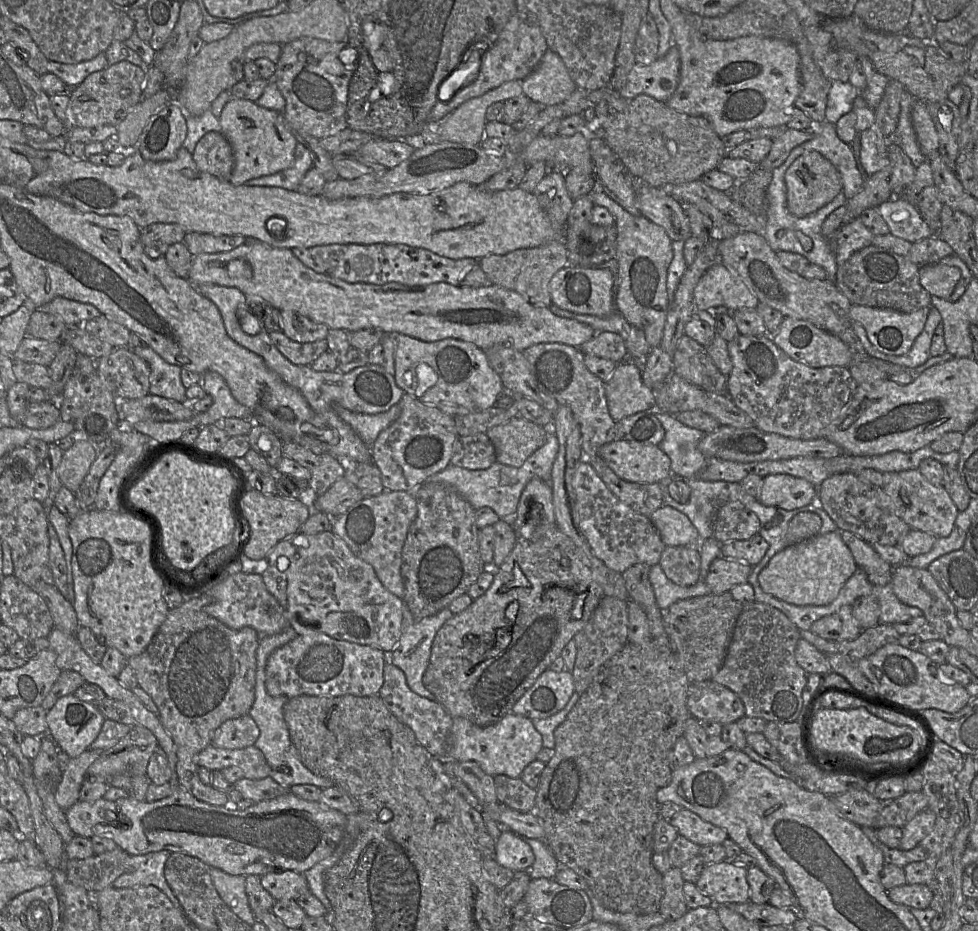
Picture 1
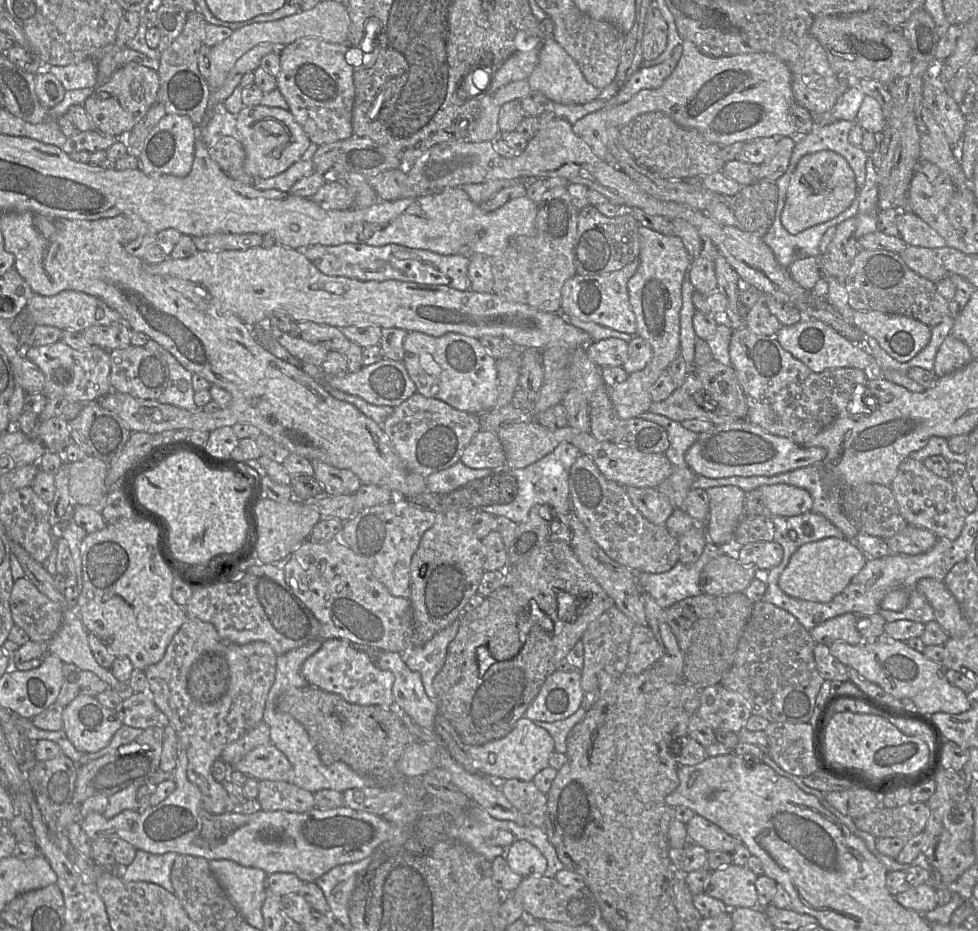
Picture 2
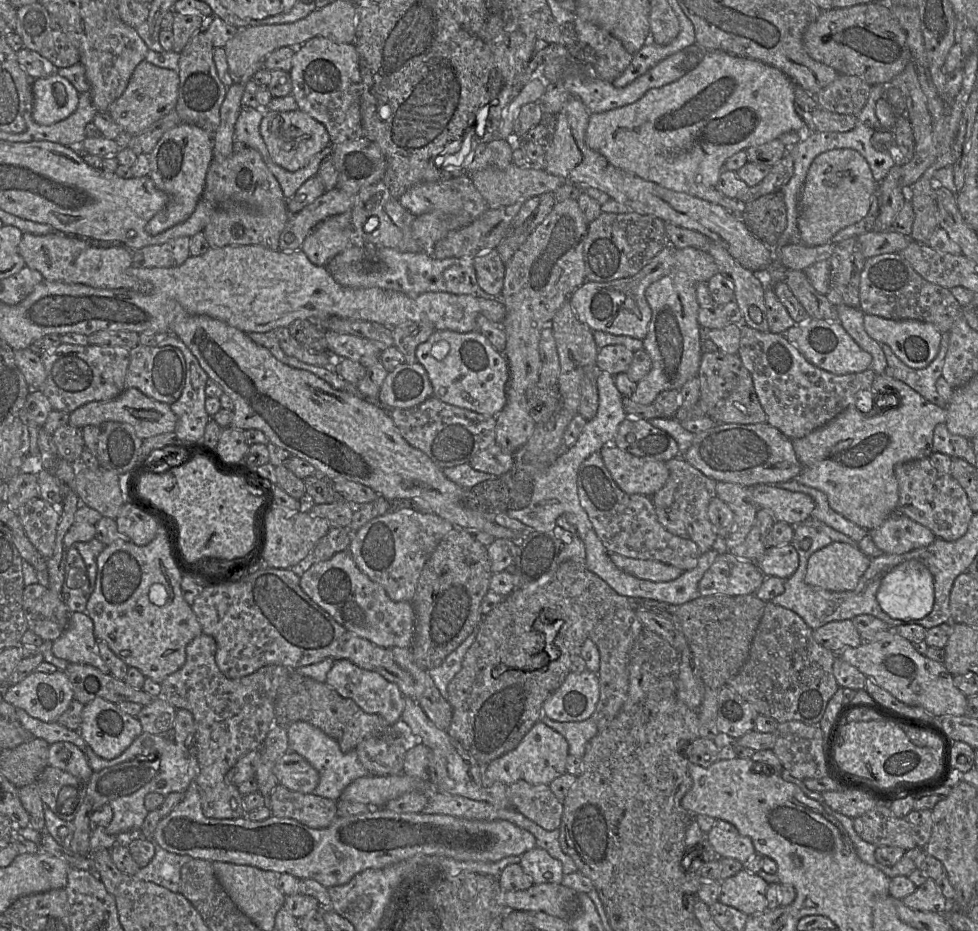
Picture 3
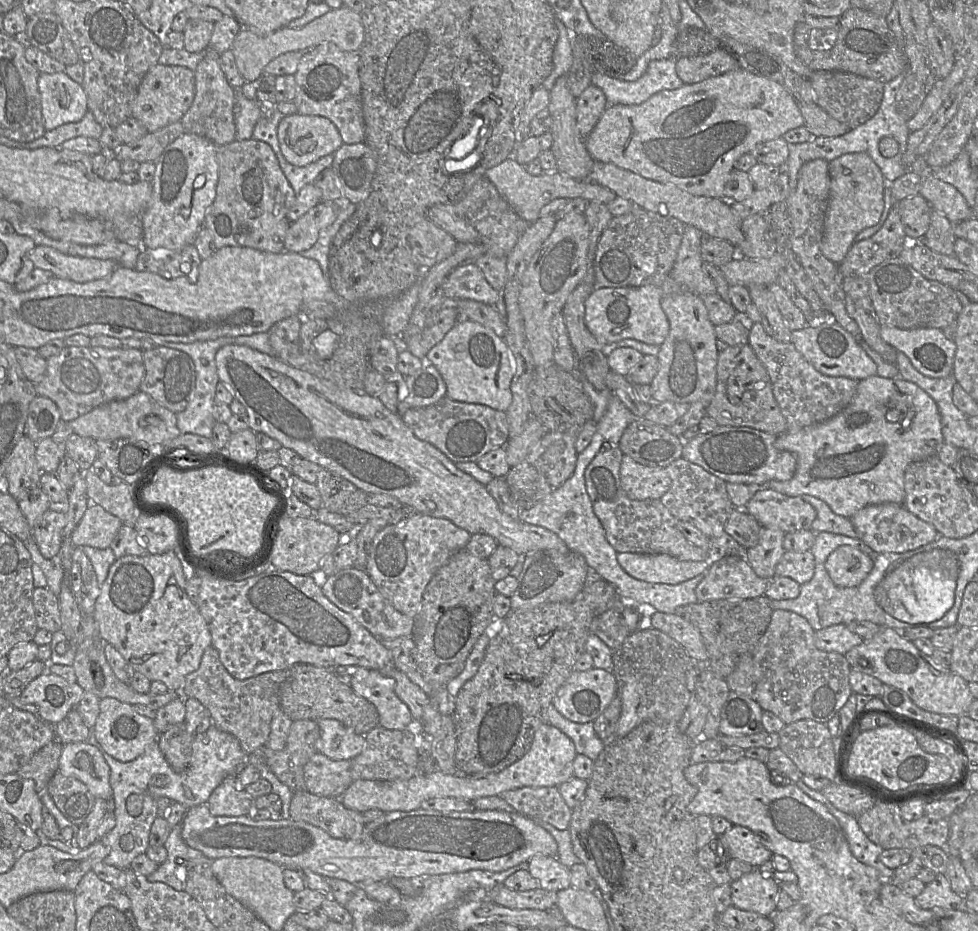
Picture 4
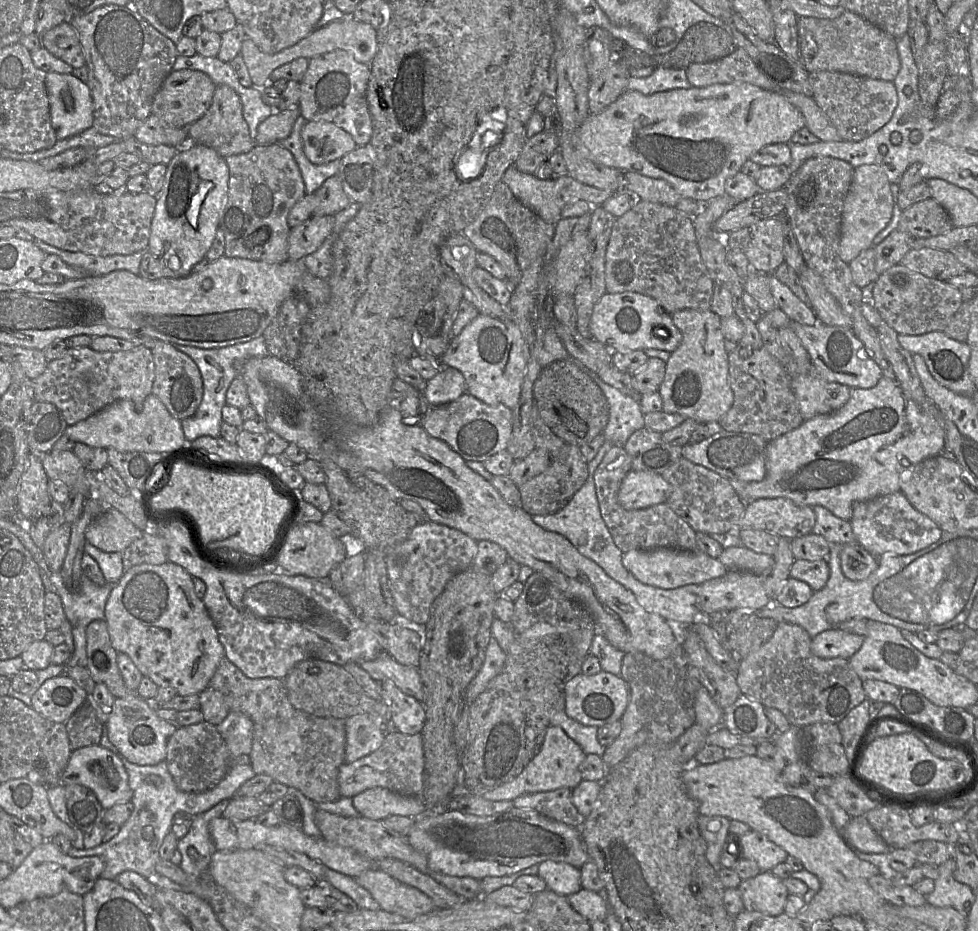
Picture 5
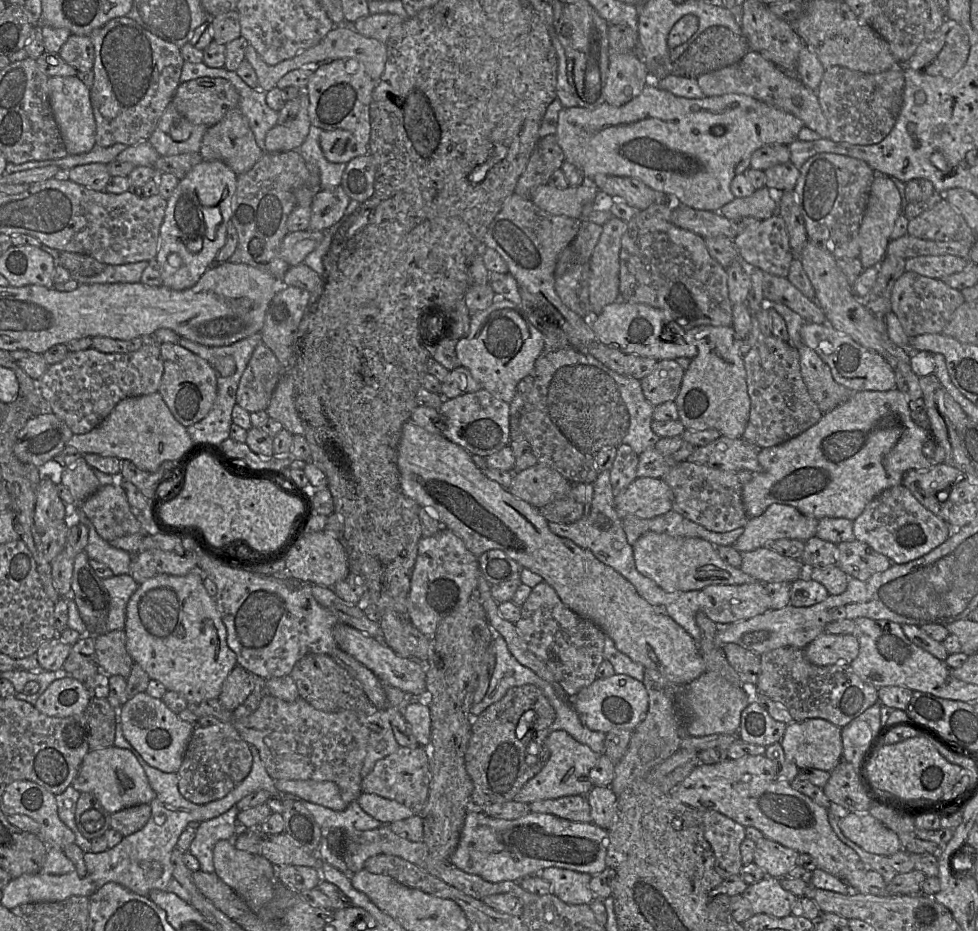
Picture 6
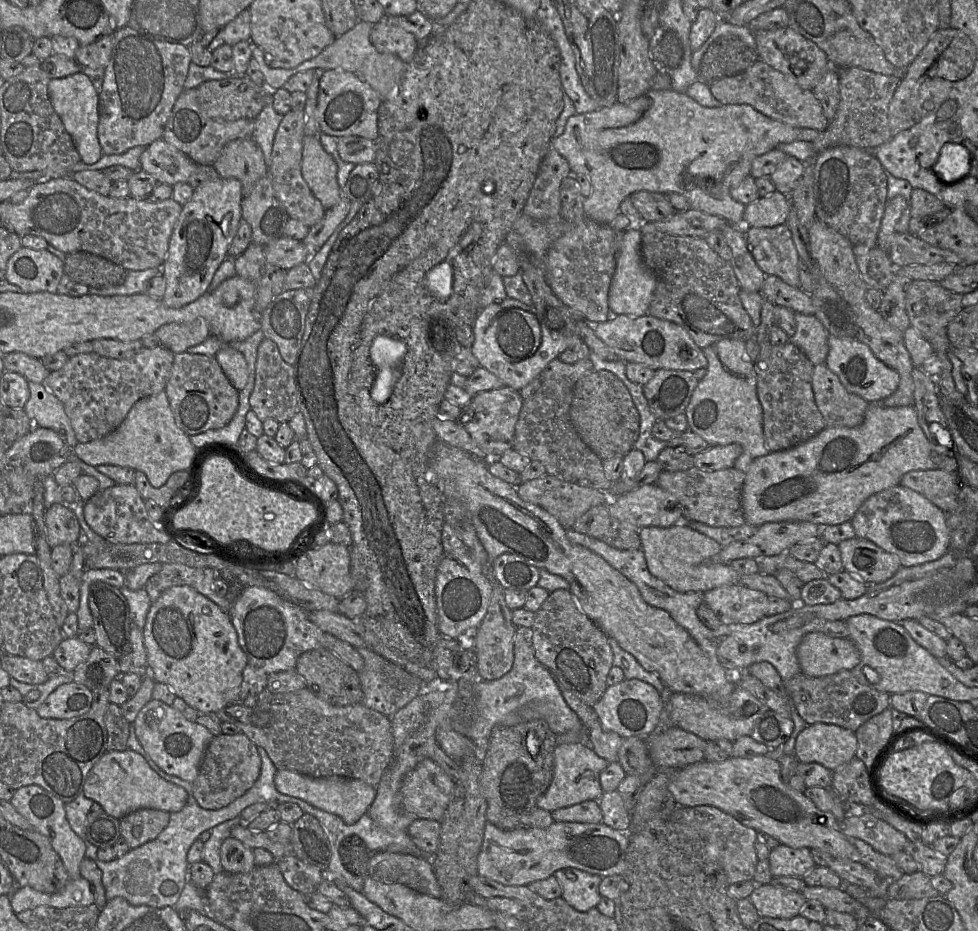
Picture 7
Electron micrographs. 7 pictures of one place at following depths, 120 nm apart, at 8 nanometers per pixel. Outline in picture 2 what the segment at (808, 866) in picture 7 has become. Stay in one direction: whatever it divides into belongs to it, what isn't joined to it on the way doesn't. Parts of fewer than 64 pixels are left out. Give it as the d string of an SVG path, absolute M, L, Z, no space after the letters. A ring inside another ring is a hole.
M696 814L686 823L689 842L698 844L709 851L732 853L742 841L726 833L718 825Z

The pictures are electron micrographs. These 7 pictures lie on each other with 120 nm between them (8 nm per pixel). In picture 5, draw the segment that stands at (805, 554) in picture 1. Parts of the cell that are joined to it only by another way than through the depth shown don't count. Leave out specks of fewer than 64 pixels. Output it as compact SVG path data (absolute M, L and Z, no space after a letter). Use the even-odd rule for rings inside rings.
M850 543L841 549L840 564L846 578L860 581L878 568L878 558L859 543Z

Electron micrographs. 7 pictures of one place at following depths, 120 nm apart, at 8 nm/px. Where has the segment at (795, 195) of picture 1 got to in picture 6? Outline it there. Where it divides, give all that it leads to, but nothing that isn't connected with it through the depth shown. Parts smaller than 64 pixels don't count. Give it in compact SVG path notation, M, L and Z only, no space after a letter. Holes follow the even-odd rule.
M876 173L871 184L868 203L859 229L860 258L864 268L877 266L887 254L891 233L901 209L901 195L892 178Z

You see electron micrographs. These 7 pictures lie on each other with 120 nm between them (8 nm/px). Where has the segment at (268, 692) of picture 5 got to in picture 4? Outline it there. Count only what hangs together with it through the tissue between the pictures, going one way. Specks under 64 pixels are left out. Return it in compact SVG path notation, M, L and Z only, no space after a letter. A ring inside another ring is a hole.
M212 645L203 653L199 668L189 674L180 697L195 698L210 712L213 725L235 736L247 755L266 748L271 724L280 708L279 690L289 670L274 671L246 679L235 679L224 667L218 650Z

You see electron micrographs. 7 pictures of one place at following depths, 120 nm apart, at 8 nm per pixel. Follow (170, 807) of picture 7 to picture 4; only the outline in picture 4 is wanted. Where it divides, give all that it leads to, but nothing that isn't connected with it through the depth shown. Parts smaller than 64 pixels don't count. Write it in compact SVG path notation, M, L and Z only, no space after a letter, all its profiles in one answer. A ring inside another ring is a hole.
M87 742L65 744L58 771L84 783L96 798L110 800L110 768L100 749Z

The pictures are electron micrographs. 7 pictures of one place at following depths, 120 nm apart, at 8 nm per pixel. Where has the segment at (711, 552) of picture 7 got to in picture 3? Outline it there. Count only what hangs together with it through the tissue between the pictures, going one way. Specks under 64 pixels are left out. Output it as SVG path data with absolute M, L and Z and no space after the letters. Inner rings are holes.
M609 553L610 559L620 570L634 577L652 582L668 582L677 579L685 571L655 560L629 558Z

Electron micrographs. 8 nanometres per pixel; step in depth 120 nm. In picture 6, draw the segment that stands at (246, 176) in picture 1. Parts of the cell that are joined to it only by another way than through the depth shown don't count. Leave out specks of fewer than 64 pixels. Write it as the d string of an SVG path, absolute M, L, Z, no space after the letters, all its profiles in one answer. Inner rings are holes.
M339 129L323 131L320 147L325 158L332 163L347 163L369 153L368 146L359 142L353 133Z

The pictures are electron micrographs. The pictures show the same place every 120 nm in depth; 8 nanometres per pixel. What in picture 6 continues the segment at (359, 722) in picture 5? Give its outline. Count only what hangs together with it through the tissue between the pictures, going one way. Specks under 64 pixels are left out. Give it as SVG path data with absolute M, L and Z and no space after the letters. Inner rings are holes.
M388 706L384 710L373 709L373 711L367 712L367 722L370 723L371 731L361 771L363 777L372 770L378 760L394 753L400 747L394 737L390 720L401 709L402 707Z

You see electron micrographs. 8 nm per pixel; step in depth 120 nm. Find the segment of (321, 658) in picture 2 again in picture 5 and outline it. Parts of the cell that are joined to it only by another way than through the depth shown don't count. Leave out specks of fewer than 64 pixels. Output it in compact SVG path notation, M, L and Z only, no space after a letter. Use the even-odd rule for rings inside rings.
M391 681L380 683L393 730L405 735L421 734L426 716L424 704L403 693Z

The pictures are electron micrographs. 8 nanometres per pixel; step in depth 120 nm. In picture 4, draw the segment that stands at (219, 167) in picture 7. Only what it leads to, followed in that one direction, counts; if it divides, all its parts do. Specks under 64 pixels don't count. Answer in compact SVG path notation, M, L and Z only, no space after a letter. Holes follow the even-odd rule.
M208 48L194 71L195 97L189 110L181 119L184 133L196 134L216 146L229 144L236 139L236 90L227 81L219 64L219 54Z

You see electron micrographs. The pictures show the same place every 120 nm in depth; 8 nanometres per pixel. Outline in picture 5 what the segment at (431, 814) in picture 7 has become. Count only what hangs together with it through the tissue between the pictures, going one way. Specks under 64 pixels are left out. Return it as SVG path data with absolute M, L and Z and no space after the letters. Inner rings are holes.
M386 732L381 746L371 754L339 768L338 785L343 798L352 798L369 788L384 788L404 796L419 796L423 786L424 751L421 734Z

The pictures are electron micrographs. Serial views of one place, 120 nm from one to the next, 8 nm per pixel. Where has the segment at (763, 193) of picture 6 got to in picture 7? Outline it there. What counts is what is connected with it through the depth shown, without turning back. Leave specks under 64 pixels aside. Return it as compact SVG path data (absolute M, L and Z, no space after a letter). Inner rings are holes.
M775 190L745 205L742 224L749 227L774 227L786 223L790 199Z

